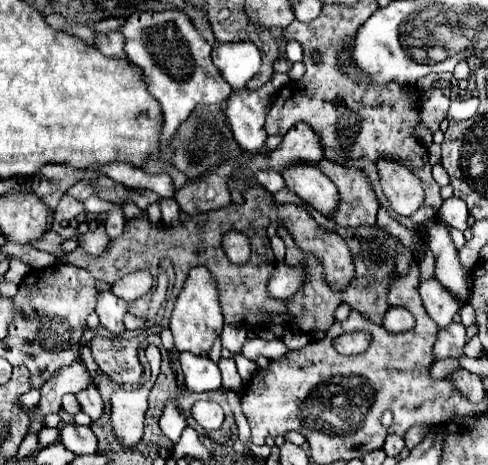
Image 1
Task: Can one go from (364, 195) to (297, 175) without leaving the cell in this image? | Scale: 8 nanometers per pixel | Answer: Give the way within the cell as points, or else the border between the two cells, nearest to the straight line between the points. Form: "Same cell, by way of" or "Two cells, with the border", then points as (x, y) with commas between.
Two cells, with the border (319, 167), (336, 185), (339, 192), (340, 207), (331, 218)

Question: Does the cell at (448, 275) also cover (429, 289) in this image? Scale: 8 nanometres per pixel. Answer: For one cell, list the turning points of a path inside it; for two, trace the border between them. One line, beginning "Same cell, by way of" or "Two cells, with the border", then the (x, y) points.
Two cells, with the border (434, 276), (462, 304)

